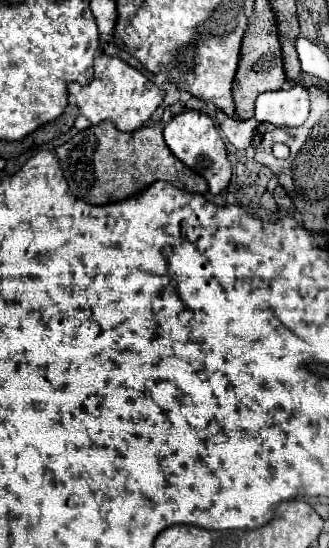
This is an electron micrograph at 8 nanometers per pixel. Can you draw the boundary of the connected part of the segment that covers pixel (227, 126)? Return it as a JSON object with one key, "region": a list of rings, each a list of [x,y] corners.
{"region":[[[222,112],[218,114],[218,122],[220,122],[220,128],[222,128],[222,134],[238,150],[246,150],[250,146],[250,128],[258,128],[256,118],[236,120],[236,118],[226,118]]]}

